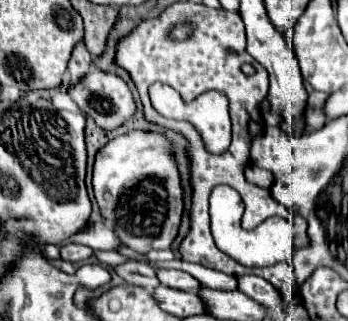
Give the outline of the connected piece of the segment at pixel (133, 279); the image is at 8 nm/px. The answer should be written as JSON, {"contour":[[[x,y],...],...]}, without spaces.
{"contour":[[[127,261],[123,265],[117,265],[115,273],[119,277],[123,277],[129,285],[139,285],[147,291],[153,291],[159,285],[159,281],[155,277],[155,269],[145,263],[139,263],[139,261]]]}

